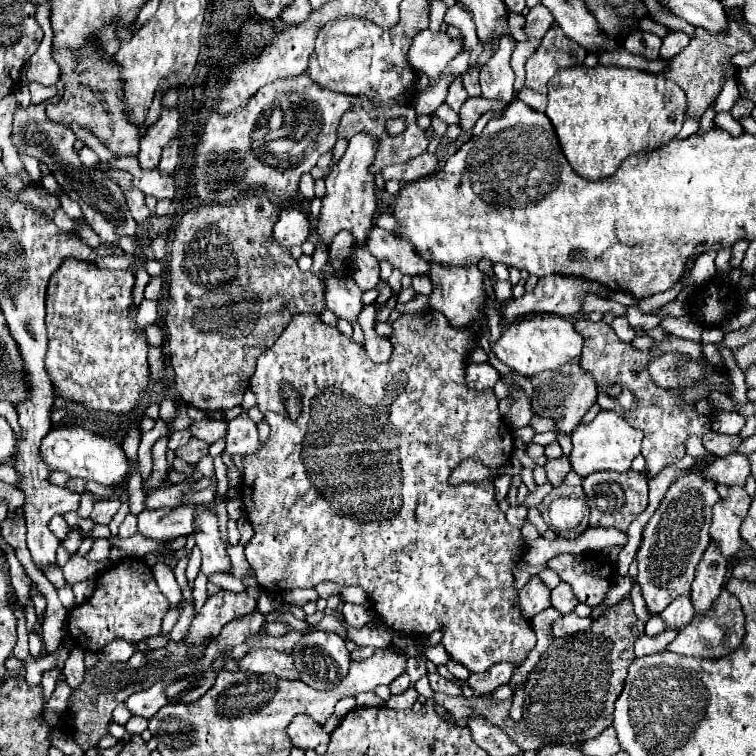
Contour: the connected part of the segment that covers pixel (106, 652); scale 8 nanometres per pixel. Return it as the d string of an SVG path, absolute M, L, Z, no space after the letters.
M114 640L98 654L98 658L102 662L126 662L132 654L134 654L134 644L122 642L122 640Z

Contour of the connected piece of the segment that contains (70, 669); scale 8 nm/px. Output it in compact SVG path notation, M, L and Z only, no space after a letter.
M72 648L66 662L64 662L64 668L62 668L62 674L66 678L66 682L70 684L70 688L76 688L80 682L82 682L82 676L84 676L84 650L82 648Z

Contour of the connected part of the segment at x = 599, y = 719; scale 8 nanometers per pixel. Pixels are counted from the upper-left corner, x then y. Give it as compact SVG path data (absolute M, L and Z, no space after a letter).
M622 602L614 614L606 614L606 618L600 618L598 622L592 622L590 630L556 638L554 644L540 656L540 662L534 666L534 670L528 674L528 682L524 688L524 714L522 720L515 722L509 718L509 700L499 703L486 702L480 698L466 698L466 696L444 696L434 694L434 704L444 706L454 718L464 720L466 714L482 714L484 718L490 718L496 726L500 726L522 750L538 750L538 746L552 746L552 744L574 744L582 740L590 740L600 736L608 726L612 726L612 710L614 700L622 692L628 664L636 658L634 656L634 642L644 634L644 622L636 618L632 602Z

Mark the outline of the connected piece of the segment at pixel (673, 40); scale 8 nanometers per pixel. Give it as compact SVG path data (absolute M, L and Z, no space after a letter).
M670 30L670 32L668 32L668 36L662 40L660 58L662 58L662 60L670 60L670 58L672 58L672 56L676 56L678 52L682 52L688 44L690 44L690 36L688 36L686 32Z

